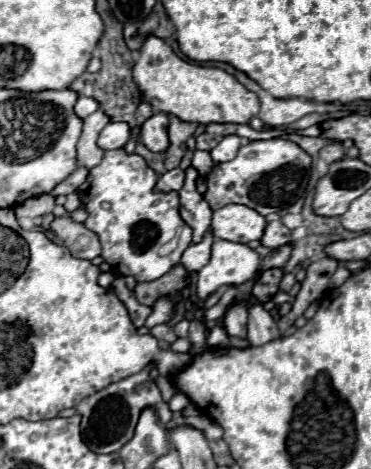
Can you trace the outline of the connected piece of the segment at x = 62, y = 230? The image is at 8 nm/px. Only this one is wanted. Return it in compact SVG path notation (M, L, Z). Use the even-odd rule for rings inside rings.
M58 217L52 223L52 231L58 239L70 249L70 253L78 259L94 259L100 255L98 237L88 231L82 223L74 223L70 217Z

